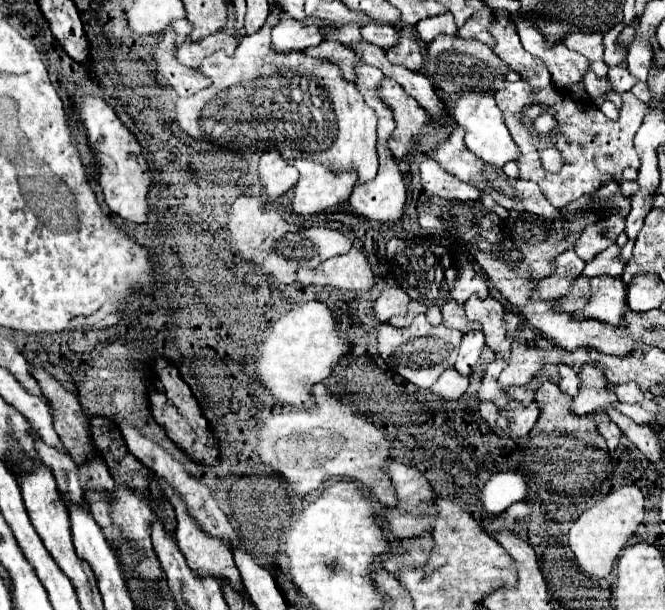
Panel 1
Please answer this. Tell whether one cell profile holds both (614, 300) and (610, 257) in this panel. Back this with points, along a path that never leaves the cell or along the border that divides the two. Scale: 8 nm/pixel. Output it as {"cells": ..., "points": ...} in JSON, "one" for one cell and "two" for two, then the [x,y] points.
{"cells":"two","points":[[590,279],[602,275],[611,275],[617,278],[621,277]]}

